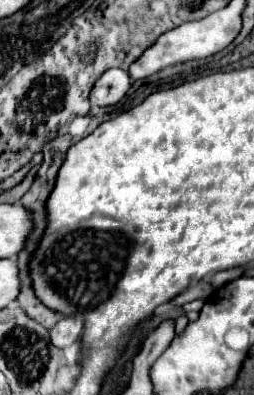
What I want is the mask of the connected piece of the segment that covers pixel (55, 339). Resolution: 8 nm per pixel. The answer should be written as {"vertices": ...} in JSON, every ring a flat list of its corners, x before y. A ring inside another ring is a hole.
{"vertices":[[65,317,51,329,51,343,59,349,65,349,81,337,81,331,83,331,83,319]]}

